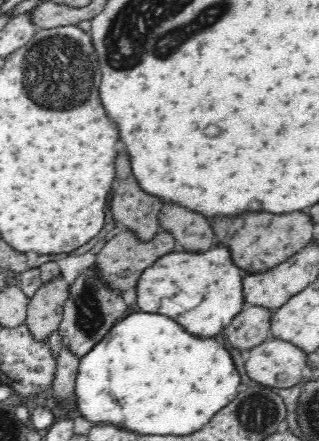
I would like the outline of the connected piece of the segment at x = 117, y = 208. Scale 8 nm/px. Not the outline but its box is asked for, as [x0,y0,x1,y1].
[110,151,164,242]

